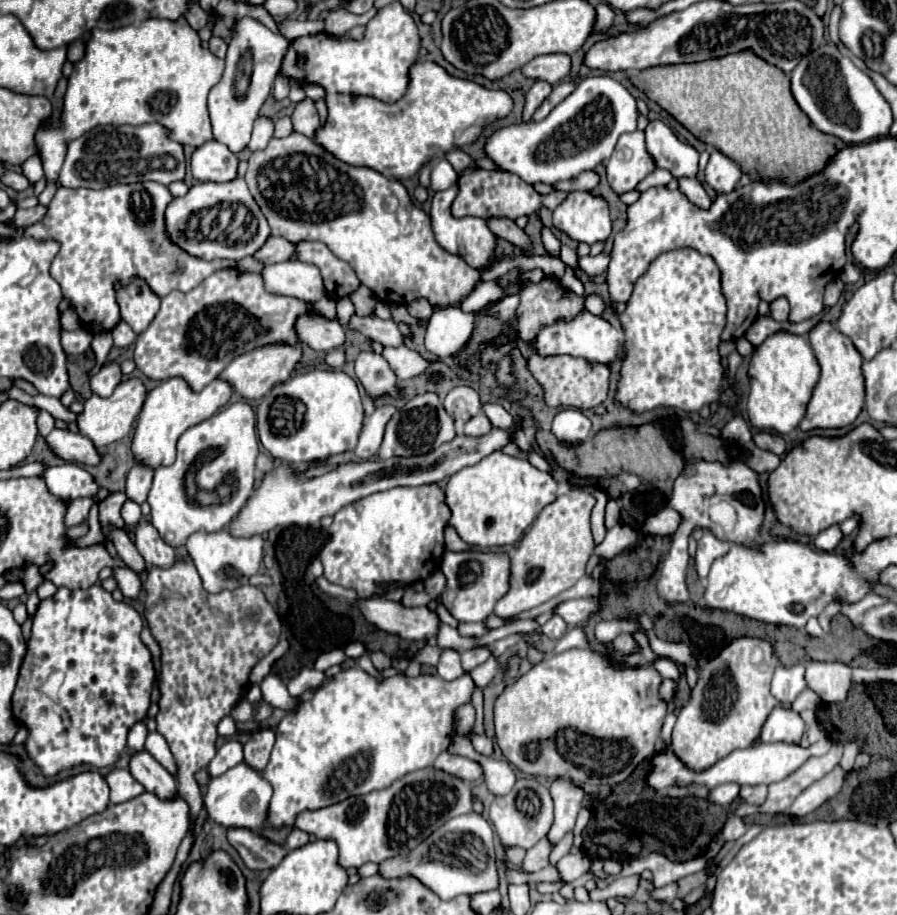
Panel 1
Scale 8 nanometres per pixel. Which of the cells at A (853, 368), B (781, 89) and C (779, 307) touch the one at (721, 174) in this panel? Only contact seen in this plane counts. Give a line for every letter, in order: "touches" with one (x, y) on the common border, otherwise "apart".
A: apart
B: touches (728, 156)
C: apart

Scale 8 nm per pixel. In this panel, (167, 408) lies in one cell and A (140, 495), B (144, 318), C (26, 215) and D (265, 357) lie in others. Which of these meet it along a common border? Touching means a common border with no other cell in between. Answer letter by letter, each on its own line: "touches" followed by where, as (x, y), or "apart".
A: touches (144, 464)
B: apart
C: apart
D: touches (229, 383)

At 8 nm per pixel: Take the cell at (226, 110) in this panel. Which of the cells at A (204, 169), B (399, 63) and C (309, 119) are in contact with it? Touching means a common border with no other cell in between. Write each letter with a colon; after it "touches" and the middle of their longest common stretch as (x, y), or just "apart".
A: touches (226, 146)
B: touches (284, 57)
C: apart

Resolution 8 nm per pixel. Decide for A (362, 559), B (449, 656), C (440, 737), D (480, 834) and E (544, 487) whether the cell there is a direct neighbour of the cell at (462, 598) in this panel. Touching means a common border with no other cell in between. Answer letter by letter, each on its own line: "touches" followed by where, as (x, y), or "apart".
A: touches (441, 559)
B: apart
C: apart
D: apart
E: touches (488, 548)

